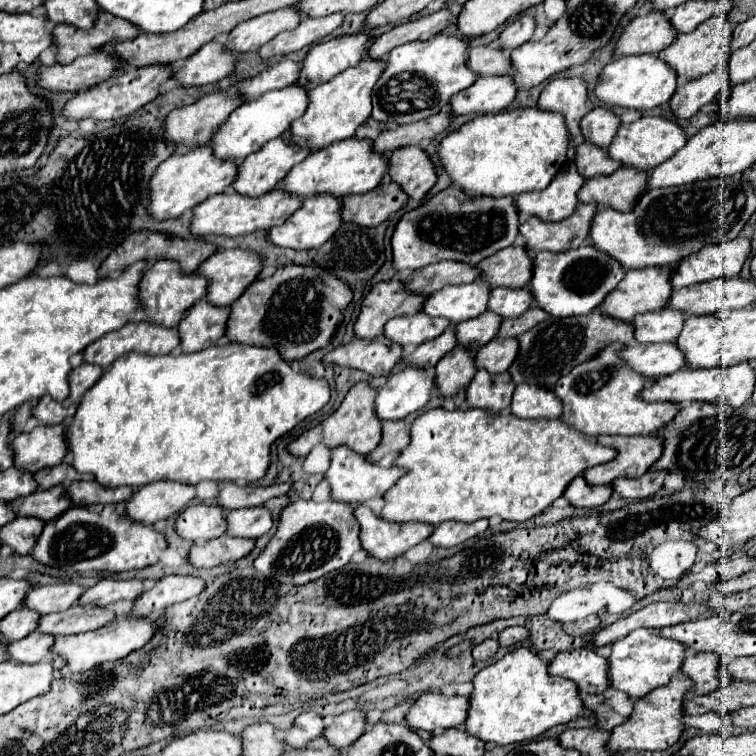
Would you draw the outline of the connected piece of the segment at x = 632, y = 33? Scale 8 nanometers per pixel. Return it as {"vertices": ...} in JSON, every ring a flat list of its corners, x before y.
{"vertices":[[648,12,644,16,634,18,620,34,612,54,614,56,630,56,630,54,658,54,664,50,676,32,668,22,668,16,662,12]]}

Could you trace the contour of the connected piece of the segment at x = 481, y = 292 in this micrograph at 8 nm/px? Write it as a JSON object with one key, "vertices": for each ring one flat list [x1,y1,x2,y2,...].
{"vertices":[[480,280,472,284,448,286,428,296,422,306,422,312,432,318,446,318,452,324,470,320,486,310,488,292,490,292,488,284,486,282,482,284]]}

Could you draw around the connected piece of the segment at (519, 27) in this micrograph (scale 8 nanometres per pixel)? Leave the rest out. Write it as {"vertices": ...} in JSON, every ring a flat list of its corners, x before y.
{"vertices":[[518,16,518,20,514,20,512,24,508,24,502,34,498,36,498,46,504,50,504,52,510,52,514,50,516,46,524,44,530,40,532,32,534,32,536,24,534,24,534,18,532,16]]}

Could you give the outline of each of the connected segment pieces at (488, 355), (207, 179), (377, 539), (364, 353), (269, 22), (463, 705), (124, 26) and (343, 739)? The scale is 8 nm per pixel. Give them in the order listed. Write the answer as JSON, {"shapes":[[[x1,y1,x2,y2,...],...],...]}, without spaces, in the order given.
{"shapes":[[[494,338,486,346,476,352,474,364,476,368,484,368,488,374,506,372,508,366,514,362,518,352,518,342,514,338]],[[210,146,204,148,190,148,186,154,174,154,156,172,152,174,150,186,150,204,148,214,154,220,170,220,182,216,186,210,194,208,196,204,204,202,214,194,222,194,226,186,230,186,236,178,236,164,232,160,218,160,212,156]],[[356,506,354,518,360,524,360,546,376,560,392,560,432,534,428,524,392,524,380,520,368,506]],[[378,336,378,340,352,340,324,356,324,364,362,370,370,376,388,376,402,358,402,348]],[[298,6,280,8,280,10,274,10,274,12,268,12,264,16,258,16,258,18,252,18,252,20,238,24,222,40,228,46,228,50,244,54,252,48,264,46,280,32,296,28,296,24,300,24,302,18,308,18,308,16,304,12,300,12]],[[426,692,406,714,408,726,414,730,448,730,462,726,468,716,468,696,446,696]],[[102,12,96,26,92,30,80,30,72,24,56,24,54,44,58,46,58,64,70,64,76,56,86,56,102,50,108,44,116,44,120,40,130,40,140,34,134,24,112,16,110,12]],[[350,710,350,712,340,714,328,724,324,738,332,746,344,750,360,738,360,732,364,732,366,724,368,724,368,714,364,710]]]}

